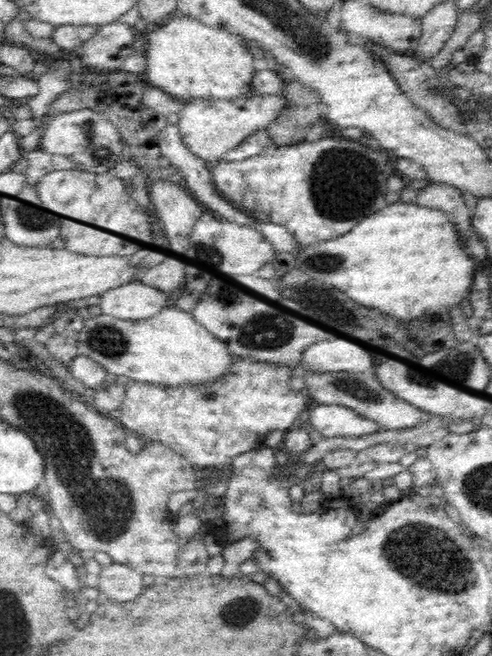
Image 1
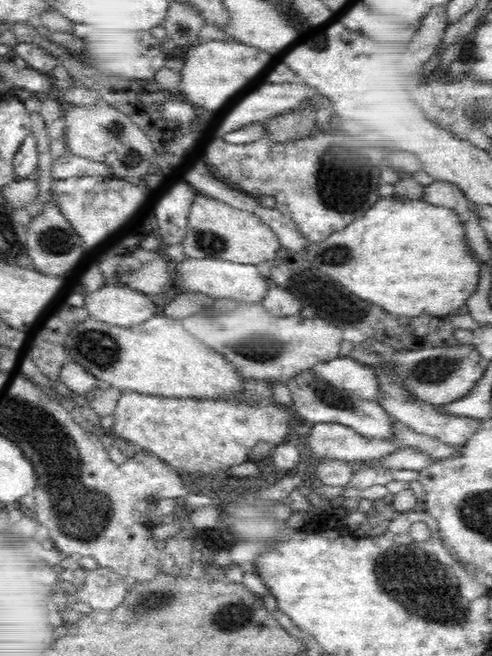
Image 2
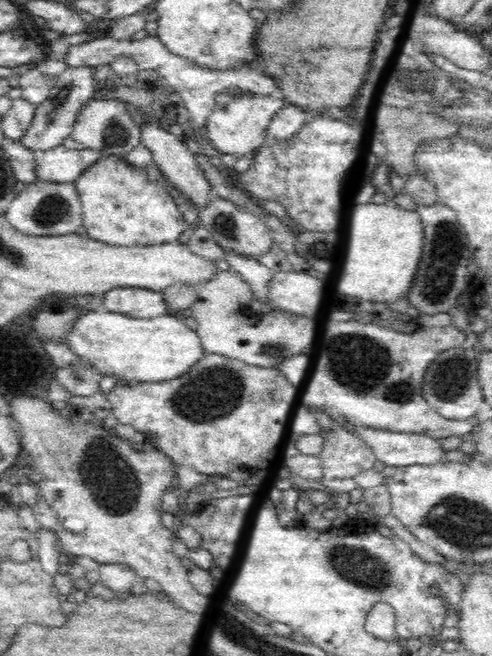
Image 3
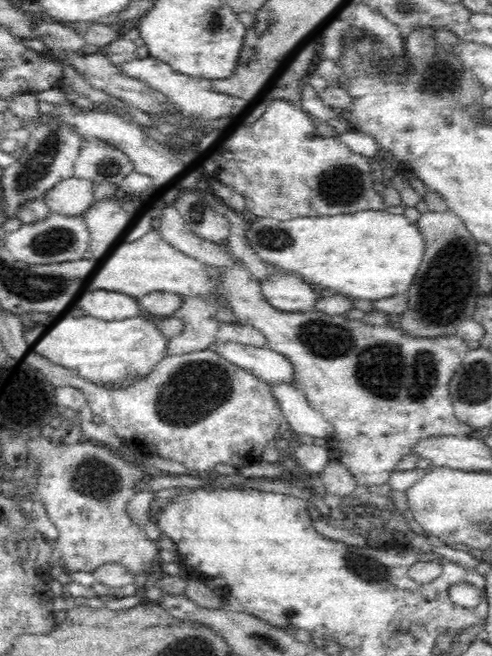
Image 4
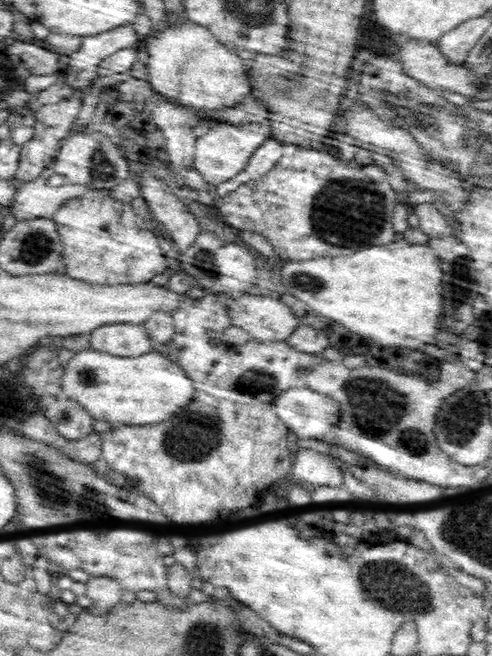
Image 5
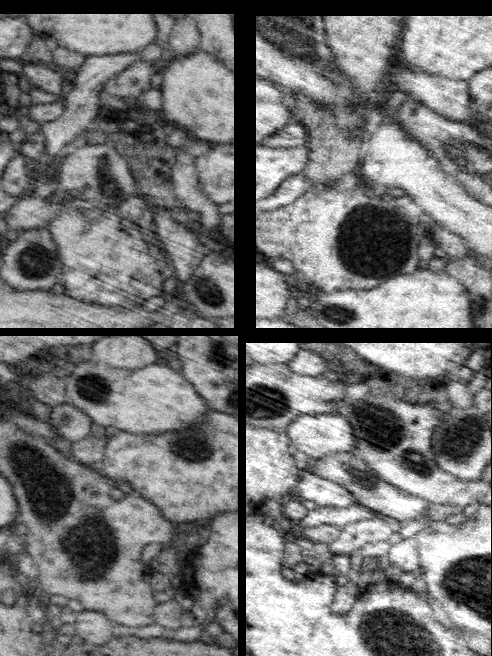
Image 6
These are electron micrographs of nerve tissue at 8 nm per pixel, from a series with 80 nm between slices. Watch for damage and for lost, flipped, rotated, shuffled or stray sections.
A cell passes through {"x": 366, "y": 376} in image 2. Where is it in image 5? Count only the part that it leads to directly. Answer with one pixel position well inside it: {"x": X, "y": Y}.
{"x": 309, "y": 413}

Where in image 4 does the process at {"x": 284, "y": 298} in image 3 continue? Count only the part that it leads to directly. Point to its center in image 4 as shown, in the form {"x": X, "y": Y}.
{"x": 287, "y": 292}

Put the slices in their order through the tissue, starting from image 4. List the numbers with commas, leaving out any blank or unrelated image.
4, 3, 5, 6, 1, 2

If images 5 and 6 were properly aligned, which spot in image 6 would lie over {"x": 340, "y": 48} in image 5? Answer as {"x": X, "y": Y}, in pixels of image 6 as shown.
{"x": 371, "y": 78}

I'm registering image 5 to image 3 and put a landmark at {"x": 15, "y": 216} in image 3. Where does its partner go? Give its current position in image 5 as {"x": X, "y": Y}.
{"x": 1, "y": 256}

